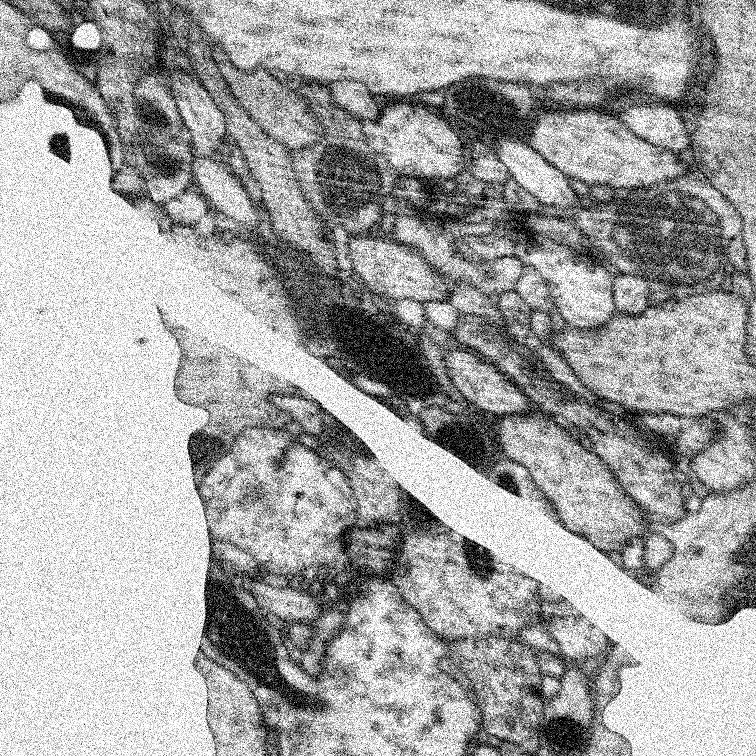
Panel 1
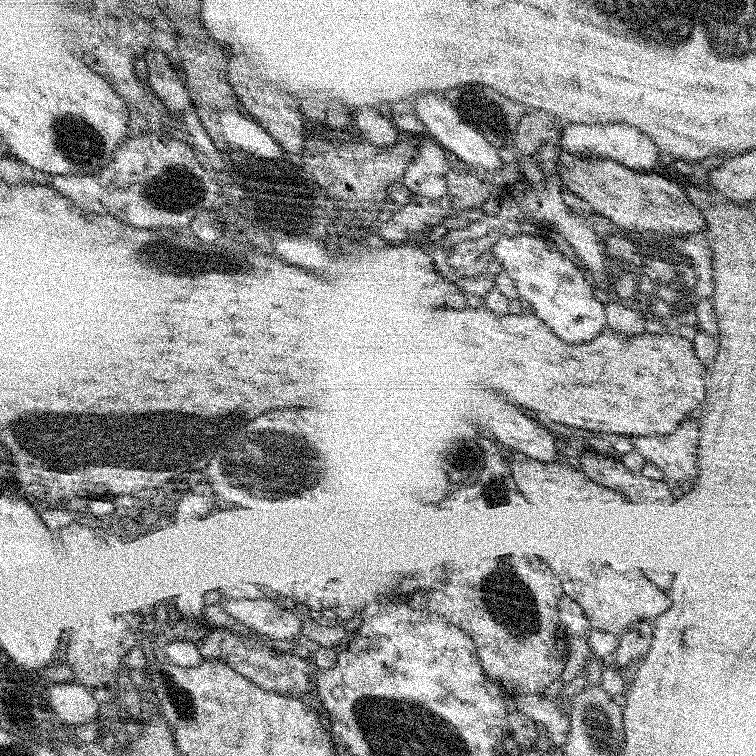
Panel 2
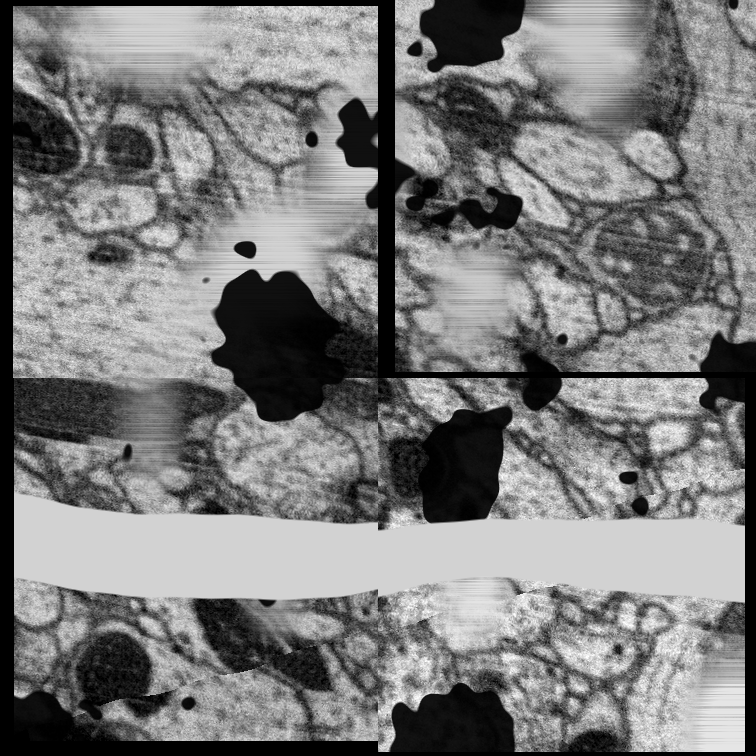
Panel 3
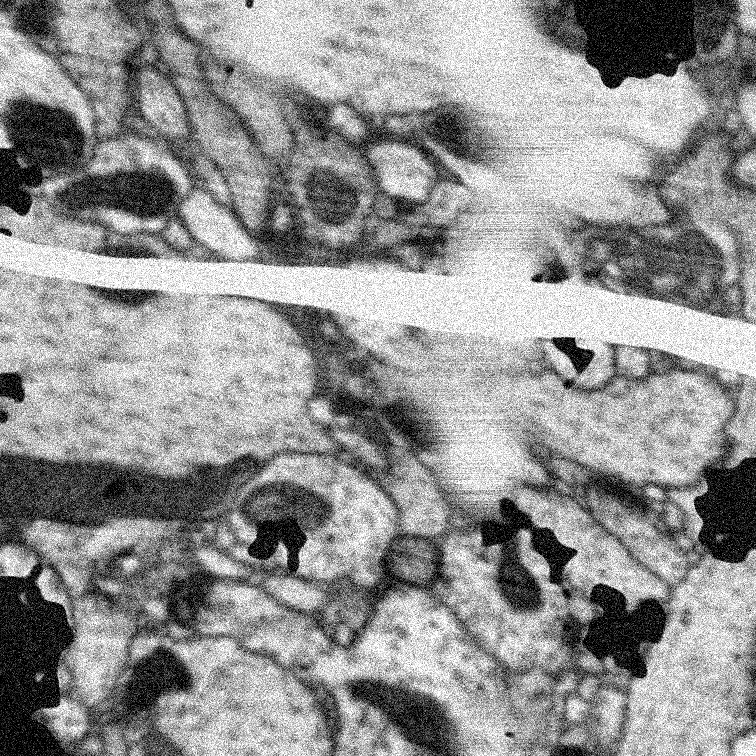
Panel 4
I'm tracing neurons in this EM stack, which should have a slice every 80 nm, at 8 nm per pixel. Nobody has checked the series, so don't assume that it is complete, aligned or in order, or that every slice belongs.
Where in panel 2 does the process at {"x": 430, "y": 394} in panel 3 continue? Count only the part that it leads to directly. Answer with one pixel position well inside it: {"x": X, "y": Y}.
{"x": 513, "y": 429}

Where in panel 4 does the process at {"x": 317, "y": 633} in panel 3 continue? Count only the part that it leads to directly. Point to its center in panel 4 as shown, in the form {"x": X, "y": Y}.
{"x": 298, "y": 592}

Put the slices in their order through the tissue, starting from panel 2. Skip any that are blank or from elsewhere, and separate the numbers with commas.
2, 4, 1, 3

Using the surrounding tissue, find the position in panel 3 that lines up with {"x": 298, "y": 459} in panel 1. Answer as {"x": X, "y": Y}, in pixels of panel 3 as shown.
{"x": 306, "y": 420}

